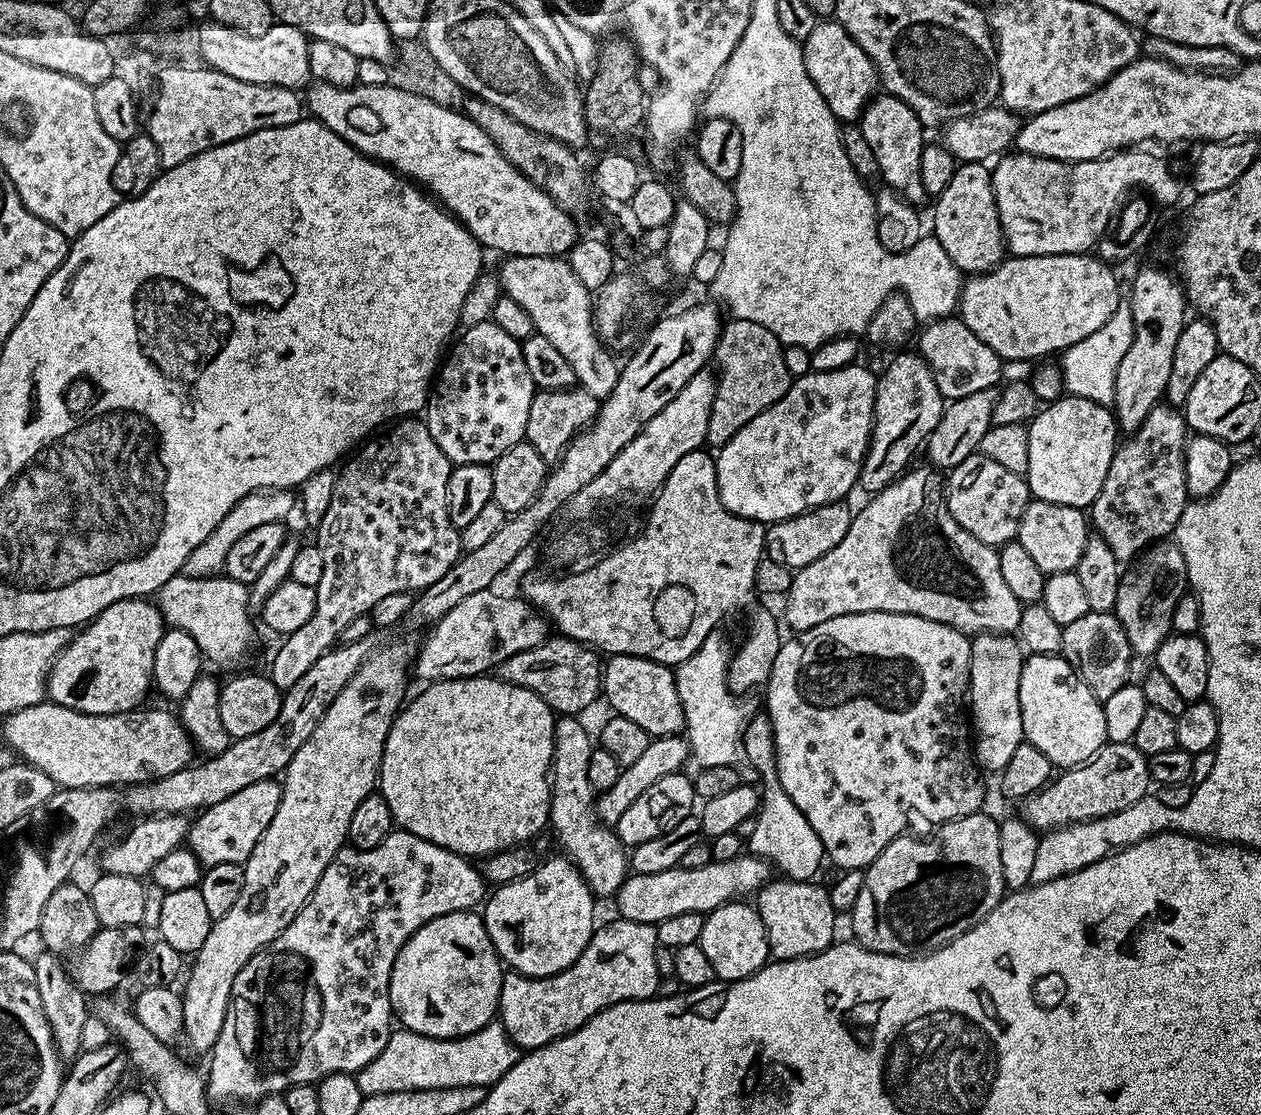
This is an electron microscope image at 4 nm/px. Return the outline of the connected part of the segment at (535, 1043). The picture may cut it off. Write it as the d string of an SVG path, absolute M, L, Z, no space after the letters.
M616 918L613 924L605 928L597 927L593 931L590 942L582 954L566 970L553 976L522 976L512 970L505 975L500 991L500 1007L498 1009L499 1023L504 1025L508 1039L520 1050L541 1048L566 1034L570 1034L587 1022L592 1016L597 1016L615 1004L627 1000L650 1000L657 995L656 987L660 984L660 964L656 961L658 945L656 942L656 925L643 924Z

